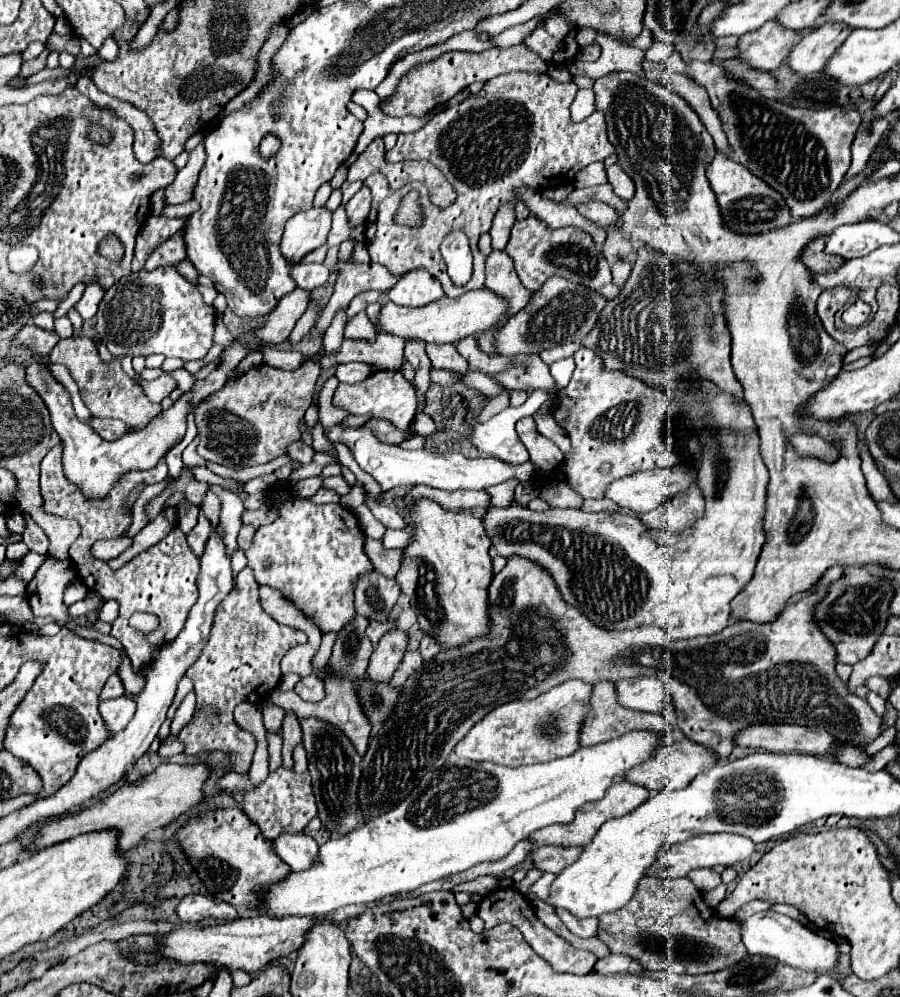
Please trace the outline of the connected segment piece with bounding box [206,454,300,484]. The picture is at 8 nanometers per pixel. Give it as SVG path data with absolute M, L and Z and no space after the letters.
M286 454L275 458L266 464L252 467L242 466L242 468L228 468L213 462L206 462L207 468L215 474L224 478L232 478L241 484L245 484L256 477L271 474L278 468L282 468L284 464L292 464L292 466L294 466L294 470L298 470L298 468L300 468L300 462L292 460L292 458L290 458L290 456L286 456Z

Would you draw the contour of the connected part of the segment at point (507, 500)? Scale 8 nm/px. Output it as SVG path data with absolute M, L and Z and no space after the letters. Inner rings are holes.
M512 479L486 489L490 494L490 504L498 508L511 506L514 502L514 491L518 484L518 480Z

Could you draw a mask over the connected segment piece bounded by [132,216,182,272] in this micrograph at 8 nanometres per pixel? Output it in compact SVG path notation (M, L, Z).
M150 216L146 224L142 226L142 232L138 234L136 248L134 248L134 272L144 268L146 258L170 236L174 236L182 228L182 218L160 218L160 216Z

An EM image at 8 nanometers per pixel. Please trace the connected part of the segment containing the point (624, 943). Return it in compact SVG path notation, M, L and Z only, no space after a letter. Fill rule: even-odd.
M646 876L640 880L636 894L632 900L608 914L598 916L598 938L610 948L614 954L628 954L646 970L668 970L676 974L706 974L718 972L722 968L730 968L742 960L746 960L748 952L742 942L740 922L736 918L714 918L714 910L704 902L702 892L694 886L688 876L682 878L656 878Z

